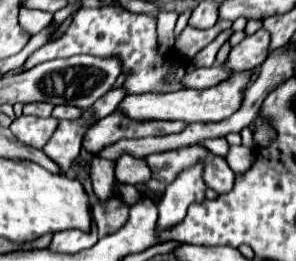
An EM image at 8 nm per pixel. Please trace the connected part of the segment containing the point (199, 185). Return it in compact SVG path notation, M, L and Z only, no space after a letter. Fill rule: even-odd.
M194 165L182 171L164 191L158 201L158 223L156 229L172 229L180 221L184 221L188 207L204 201L206 185L202 181L202 165Z

